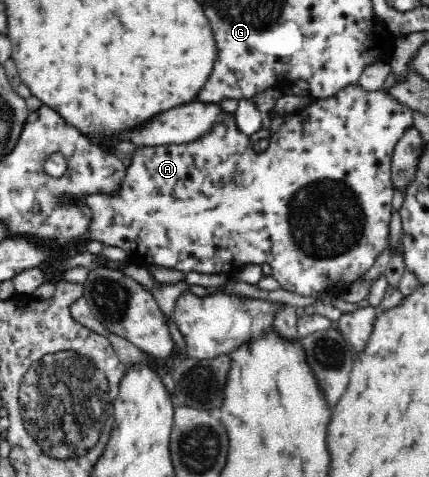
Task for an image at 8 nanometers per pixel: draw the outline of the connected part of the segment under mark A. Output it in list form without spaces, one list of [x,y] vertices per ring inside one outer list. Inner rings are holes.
[[[358,83],[353,85],[348,85],[346,88],[341,89],[341,91],[337,92],[337,95],[328,98],[317,98],[312,101],[310,105],[307,107],[301,108],[299,111],[292,113],[291,115],[285,116],[285,121],[283,121],[283,125],[281,125],[278,132],[269,137],[270,144],[265,149],[264,152],[257,153],[252,148],[252,142],[249,141],[250,135],[245,135],[239,127],[237,127],[237,123],[235,123],[235,113],[227,113],[221,112],[215,123],[211,125],[211,128],[207,129],[205,133],[202,133],[199,137],[195,138],[192,142],[180,142],[179,144],[169,144],[169,145],[156,145],[156,146],[138,146],[133,153],[131,153],[131,165],[126,167],[125,175],[123,176],[122,181],[120,182],[120,186],[111,191],[111,193],[104,194],[103,192],[99,192],[89,197],[86,197],[86,204],[91,208],[92,218],[90,224],[88,225],[88,239],[98,241],[102,247],[107,245],[113,245],[113,247],[121,247],[123,251],[127,252],[128,262],[136,263],[138,265],[147,266],[151,264],[155,267],[161,267],[161,269],[175,269],[175,271],[181,271],[183,274],[189,273],[192,271],[203,273],[203,274],[215,274],[222,273],[224,270],[227,270],[231,263],[237,267],[243,267],[246,264],[258,264],[265,263],[270,264],[272,269],[272,277],[277,280],[277,283],[281,285],[281,289],[285,289],[287,291],[291,291],[294,294],[303,295],[303,297],[309,297],[312,295],[317,296],[323,291],[333,291],[335,294],[339,292],[343,292],[349,287],[353,281],[357,281],[359,277],[365,275],[369,268],[375,263],[375,260],[381,252],[388,247],[389,240],[389,225],[393,213],[393,191],[395,191],[393,173],[391,164],[392,164],[392,155],[394,152],[395,144],[397,140],[401,137],[403,130],[409,125],[413,124],[412,117],[413,109],[411,109],[408,105],[405,105],[403,102],[400,102],[395,98],[395,96],[391,96],[387,90],[379,89],[377,91],[365,91]]]

